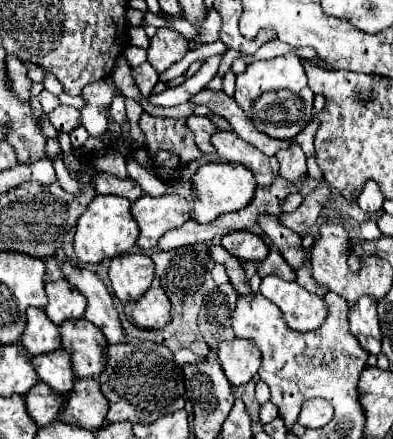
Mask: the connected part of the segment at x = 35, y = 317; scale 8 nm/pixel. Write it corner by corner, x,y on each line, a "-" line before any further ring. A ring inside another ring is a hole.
28,308
26,316
28,316
26,330
20,338
20,344
32,356
54,352
62,346
62,340
58,336
58,326
46,316
42,308

